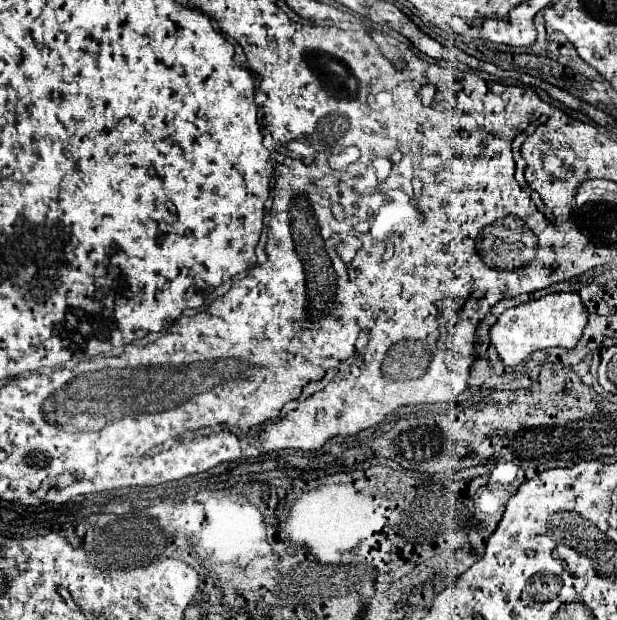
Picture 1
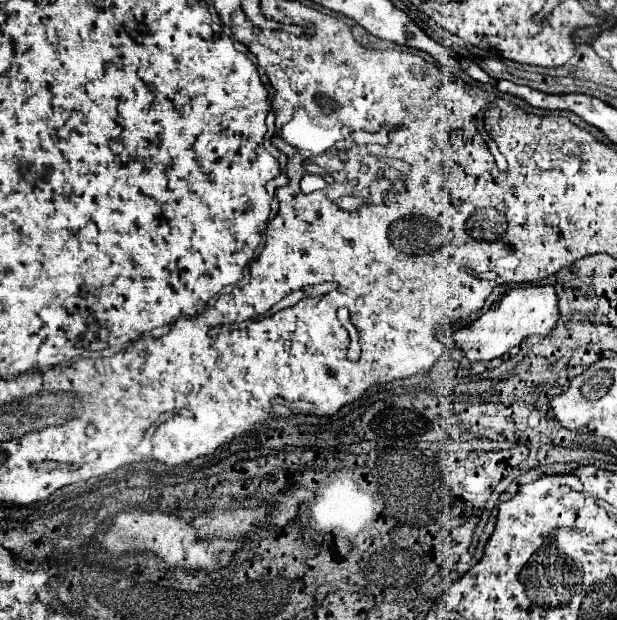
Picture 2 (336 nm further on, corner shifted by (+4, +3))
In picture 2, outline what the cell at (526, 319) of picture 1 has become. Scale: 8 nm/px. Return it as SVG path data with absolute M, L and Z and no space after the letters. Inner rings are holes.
M520 286L508 290L488 312L484 312L466 328L452 332L456 346L464 352L470 362L494 360L506 350L520 344L522 338L532 334L546 336L558 322L558 296L552 286Z

